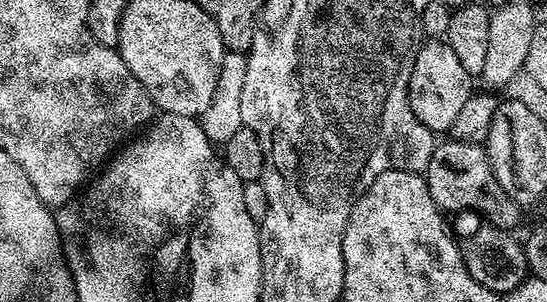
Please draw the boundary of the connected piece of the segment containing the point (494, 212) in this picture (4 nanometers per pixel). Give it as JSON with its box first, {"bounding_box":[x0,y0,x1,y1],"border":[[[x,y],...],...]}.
{"bounding_box":[426,142,521,232],"border":[[[437,142],[426,172],[430,197],[440,206],[441,212],[477,211],[491,226],[511,232],[520,223],[521,204],[516,203],[498,185],[488,160],[488,152],[479,143]]]}

